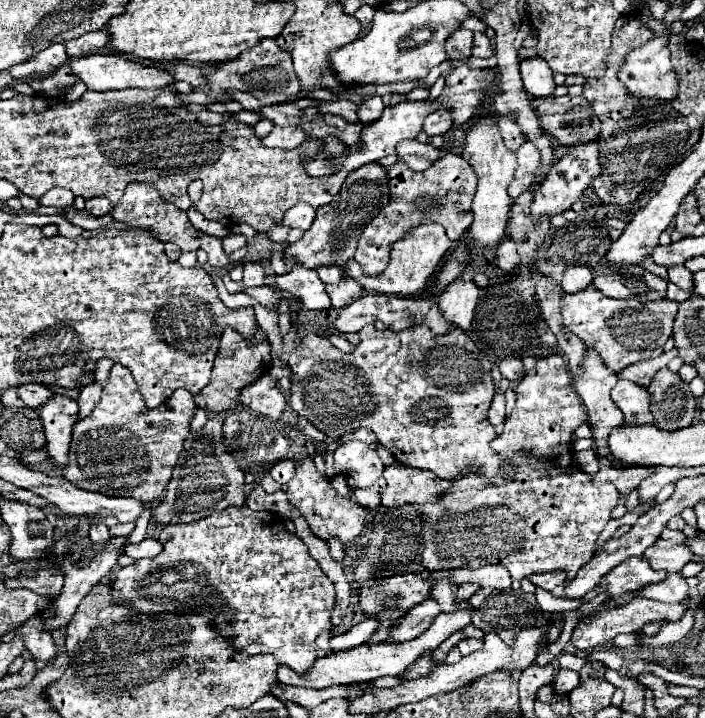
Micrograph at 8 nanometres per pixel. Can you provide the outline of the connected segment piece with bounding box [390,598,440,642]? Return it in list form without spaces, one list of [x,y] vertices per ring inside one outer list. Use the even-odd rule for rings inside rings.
[[[434,598],[424,600],[422,604],[418,604],[416,608],[412,608],[410,614],[400,620],[398,626],[394,626],[394,632],[390,632],[390,640],[392,642],[414,640],[416,636],[420,636],[422,632],[428,630],[428,626],[434,622],[434,618],[438,614],[440,614],[438,602]]]

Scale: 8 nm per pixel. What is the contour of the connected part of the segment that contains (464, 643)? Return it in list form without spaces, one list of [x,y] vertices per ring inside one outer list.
[[[466,638],[466,640],[460,640],[458,642],[458,650],[460,650],[462,656],[468,656],[468,654],[480,650],[480,648],[484,648],[484,642],[482,640],[476,640],[476,638]]]

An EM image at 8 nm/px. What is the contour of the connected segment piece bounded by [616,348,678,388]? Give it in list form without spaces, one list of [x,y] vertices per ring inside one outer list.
[[[674,348],[669,352],[664,352],[662,356],[658,356],[658,358],[654,358],[654,360],[646,360],[646,362],[642,362],[642,364],[634,364],[634,366],[630,366],[630,368],[624,368],[622,372],[618,372],[616,376],[618,378],[624,378],[624,380],[632,380],[632,382],[636,382],[636,384],[640,384],[640,386],[648,386],[650,384],[650,380],[652,380],[652,376],[660,370],[660,368],[664,368],[672,358],[677,356],[677,350]]]

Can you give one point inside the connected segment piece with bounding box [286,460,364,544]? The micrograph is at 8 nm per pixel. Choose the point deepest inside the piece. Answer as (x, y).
(327, 514)

